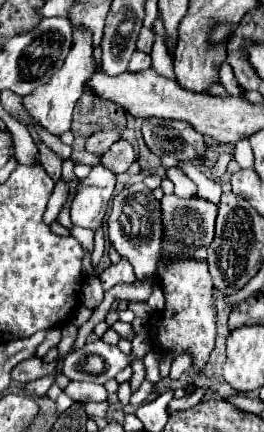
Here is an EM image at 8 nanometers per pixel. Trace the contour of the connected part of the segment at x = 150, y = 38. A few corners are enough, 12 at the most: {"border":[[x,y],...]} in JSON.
{"border":[[144,26],[136,48],[150,54],[154,46],[154,30]]}

